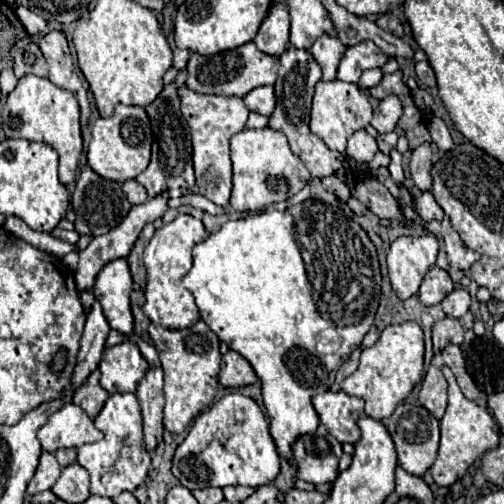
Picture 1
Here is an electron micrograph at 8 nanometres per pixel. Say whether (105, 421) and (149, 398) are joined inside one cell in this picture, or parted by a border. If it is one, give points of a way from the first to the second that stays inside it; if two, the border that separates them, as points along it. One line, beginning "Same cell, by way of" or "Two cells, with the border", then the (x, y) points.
Two cells, with the border (136, 393), (136, 396), (138, 397), (141, 406), (141, 413), (143, 416), (144, 444), (145, 447), (148, 449), (148, 452), (151, 453)

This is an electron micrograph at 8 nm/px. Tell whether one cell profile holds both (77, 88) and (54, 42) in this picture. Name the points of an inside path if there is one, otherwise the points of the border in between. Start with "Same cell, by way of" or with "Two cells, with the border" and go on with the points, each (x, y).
Same cell, by way of (64, 71)

